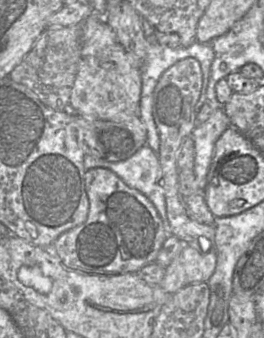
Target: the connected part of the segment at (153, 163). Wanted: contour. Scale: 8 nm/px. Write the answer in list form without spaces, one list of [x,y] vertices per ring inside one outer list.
[[[146,144],[130,158],[121,162],[108,162],[85,156],[84,168],[106,168],[115,173],[126,185],[145,195],[160,215],[167,235],[171,227],[167,218],[163,174],[158,155]]]

